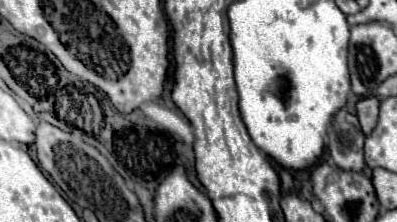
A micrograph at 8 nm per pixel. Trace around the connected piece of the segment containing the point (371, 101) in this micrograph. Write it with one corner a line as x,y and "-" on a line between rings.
366,96
356,102
356,116
360,120
360,128
364,136
368,136
376,128
378,112
380,112
380,100
376,96

